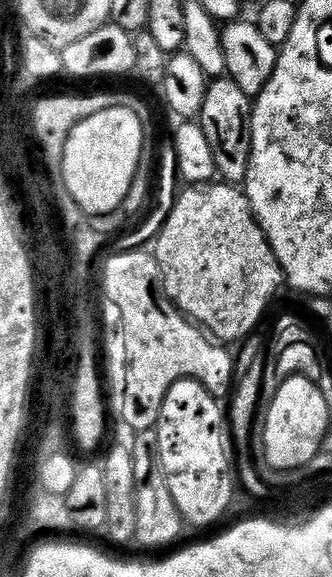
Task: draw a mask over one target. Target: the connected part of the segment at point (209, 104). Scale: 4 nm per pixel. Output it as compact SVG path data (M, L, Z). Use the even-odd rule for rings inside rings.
M216 78L208 85L198 117L206 142L210 142L210 150L214 150L217 173L227 183L237 186L243 185L248 176L248 159L252 149L252 105L253 101L236 80Z

